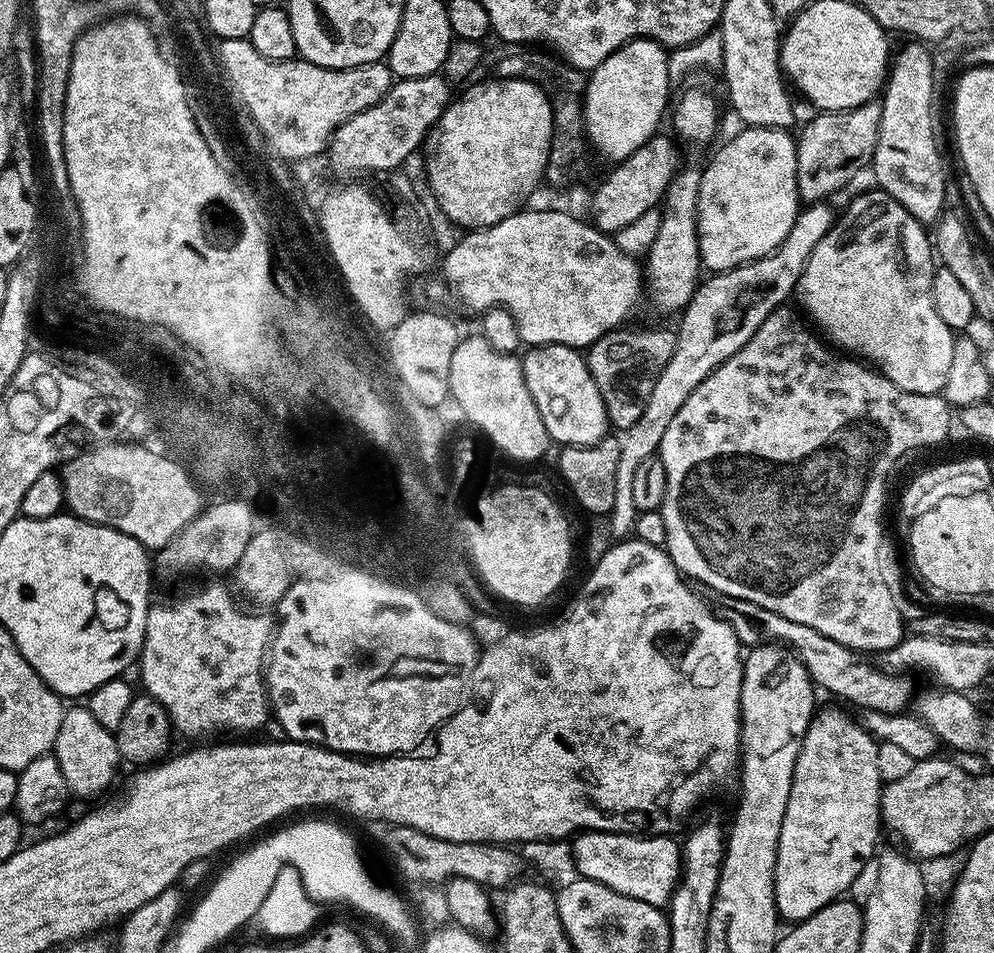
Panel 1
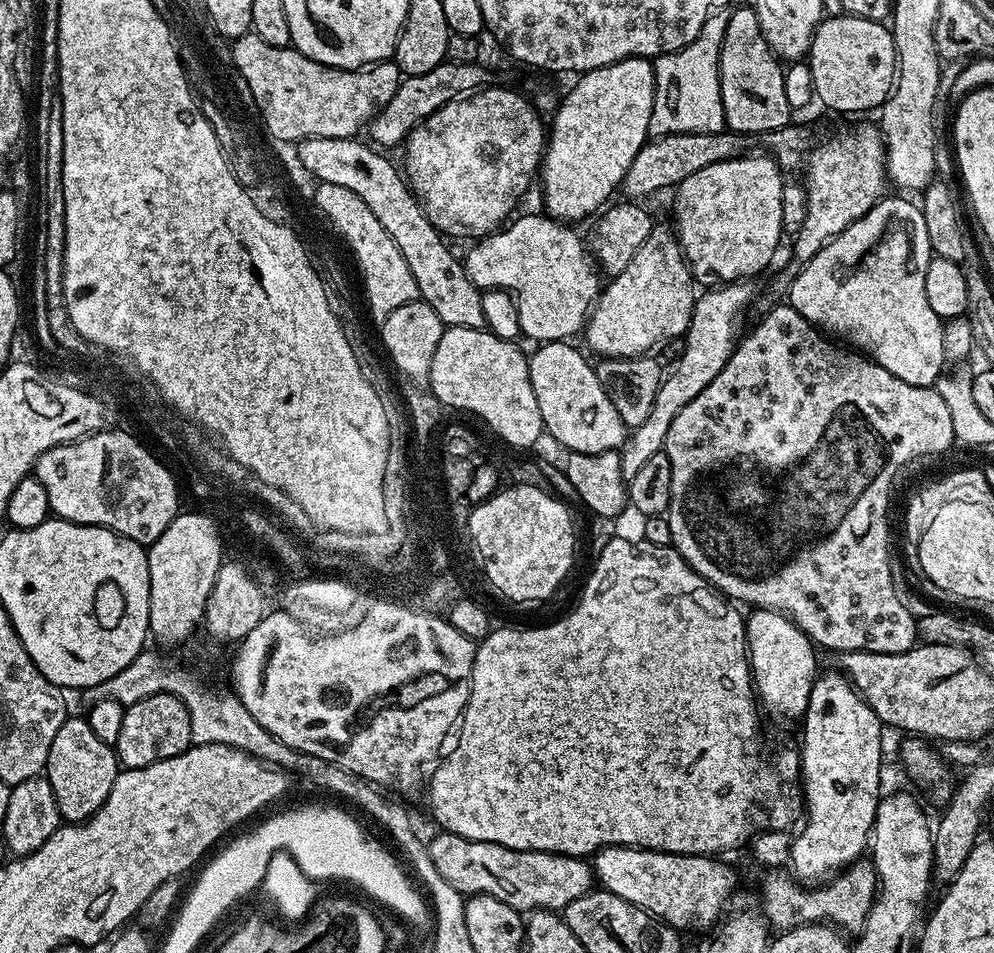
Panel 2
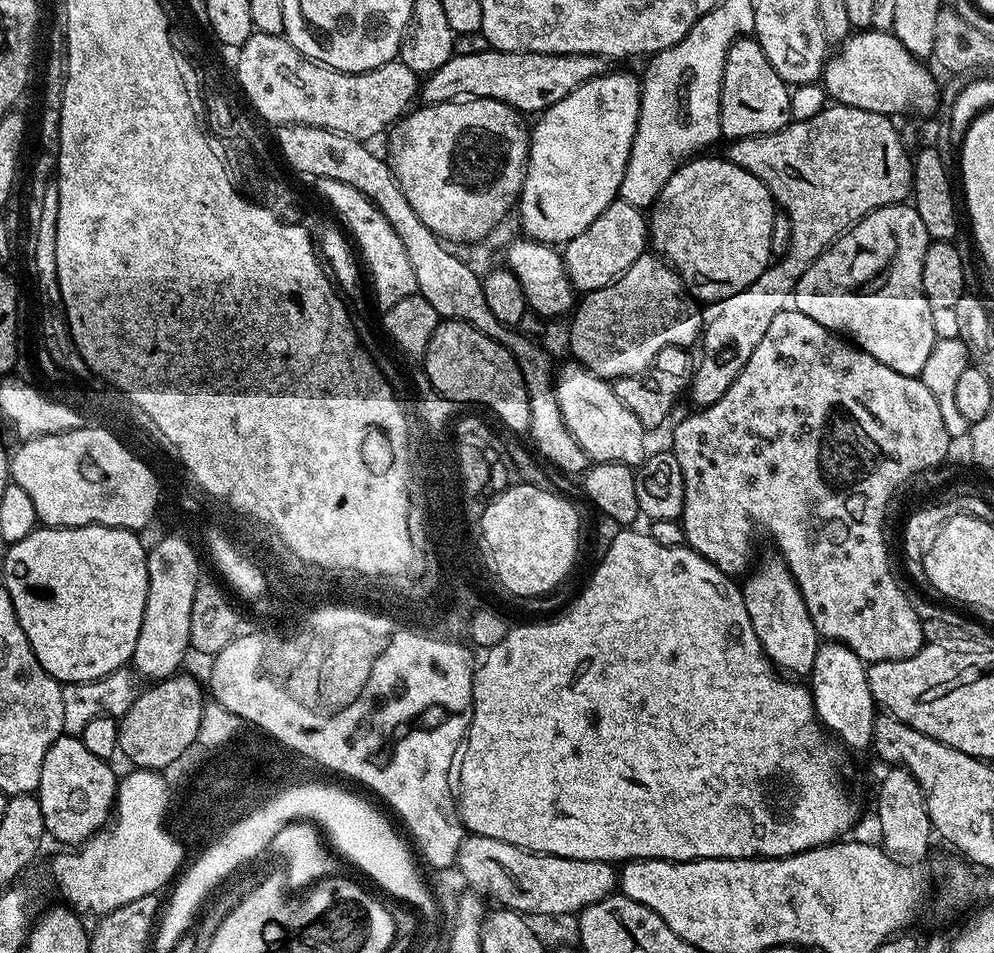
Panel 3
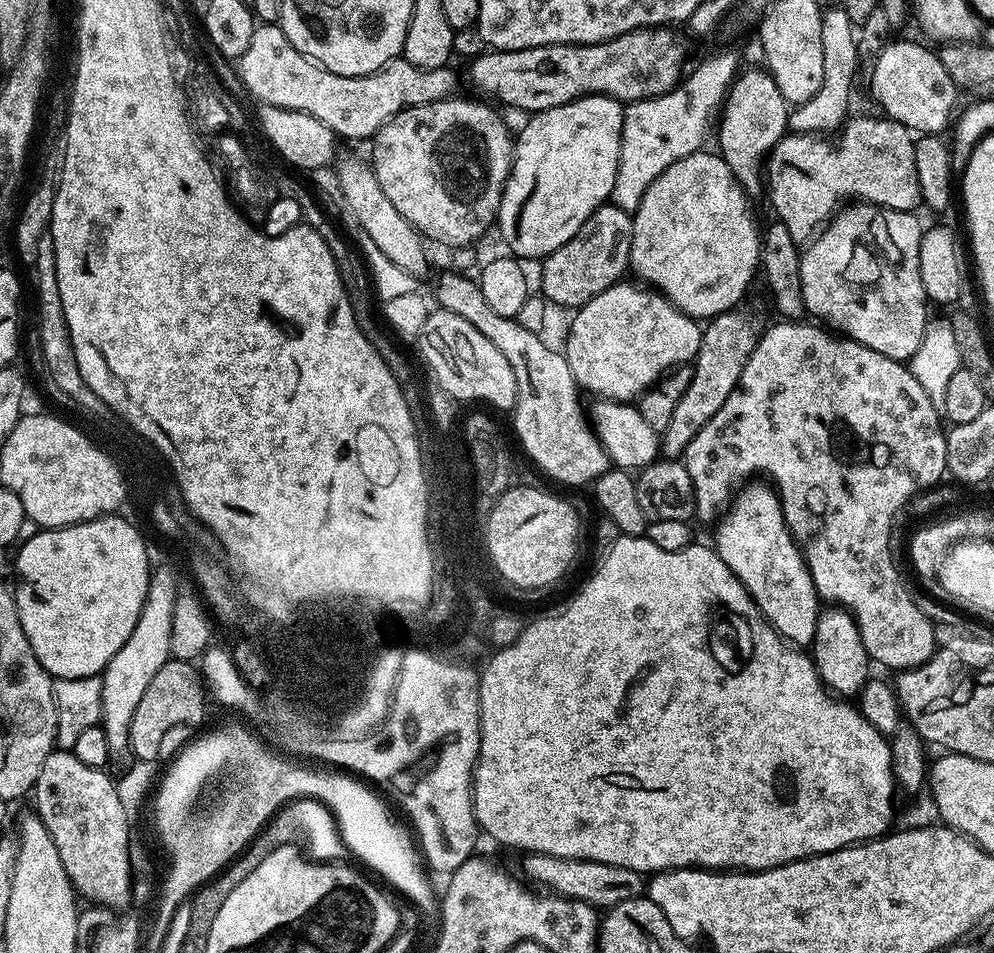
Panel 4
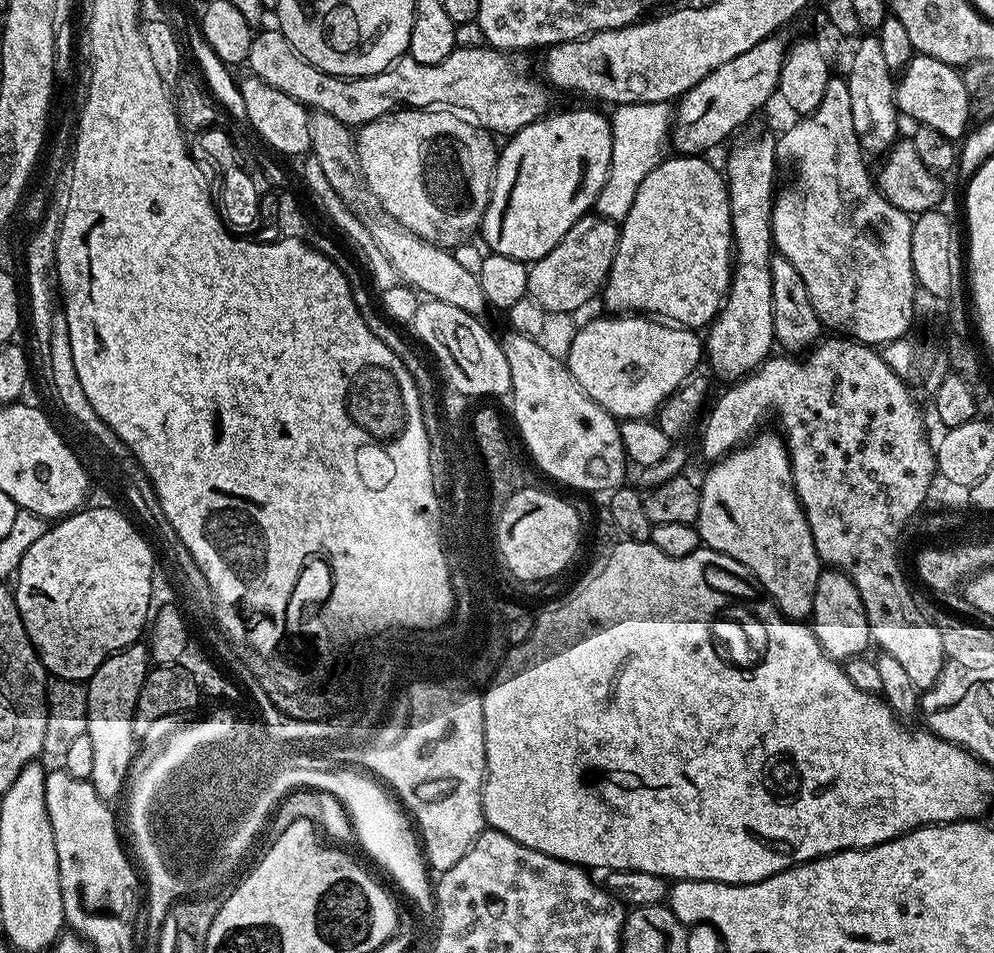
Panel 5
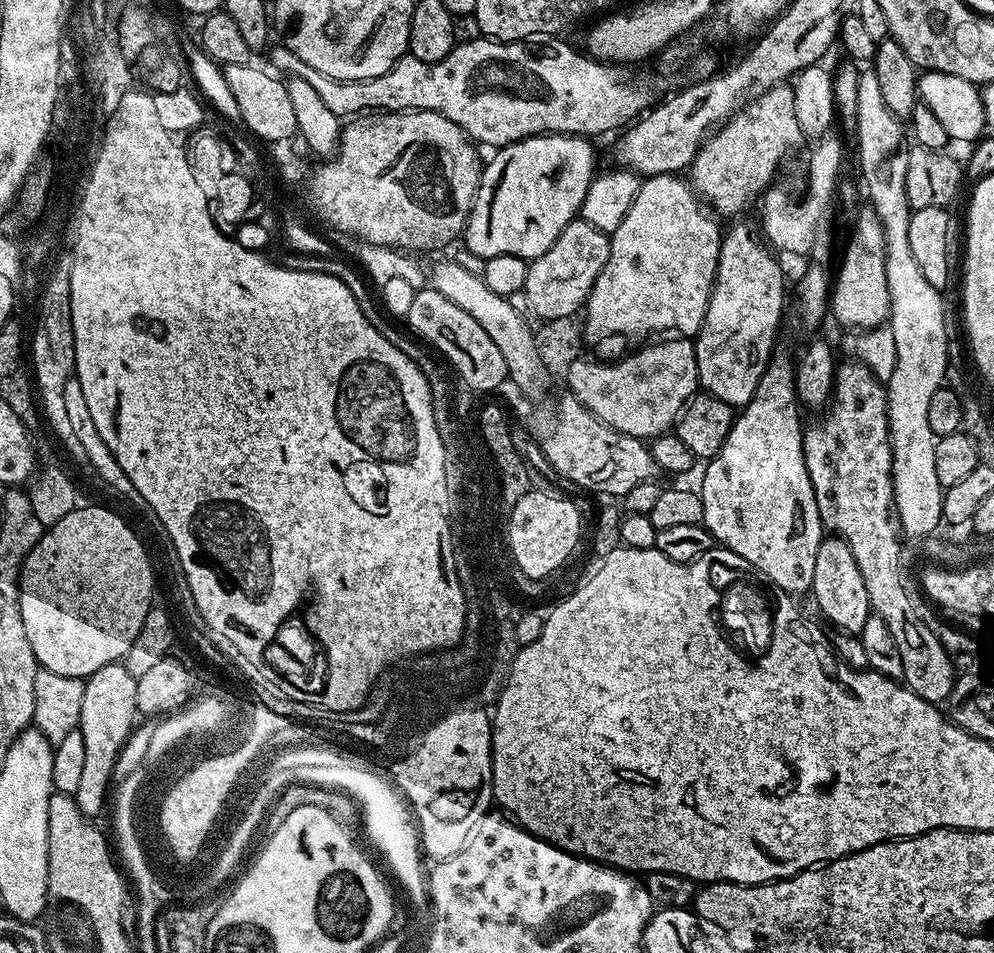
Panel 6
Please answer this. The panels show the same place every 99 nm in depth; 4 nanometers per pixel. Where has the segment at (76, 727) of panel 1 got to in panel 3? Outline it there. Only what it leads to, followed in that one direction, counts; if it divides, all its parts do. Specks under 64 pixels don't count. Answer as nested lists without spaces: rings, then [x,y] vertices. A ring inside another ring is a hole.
[[[62,734],[42,758],[42,774],[35,797],[42,806],[44,831],[60,846],[79,846],[109,823],[116,802],[118,775],[109,761],[86,750],[79,736]]]

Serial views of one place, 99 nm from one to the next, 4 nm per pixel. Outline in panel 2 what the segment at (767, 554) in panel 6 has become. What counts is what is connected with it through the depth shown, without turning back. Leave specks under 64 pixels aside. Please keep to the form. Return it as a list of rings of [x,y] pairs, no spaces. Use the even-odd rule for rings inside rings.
[[[756,608],[746,616],[746,635],[748,637],[748,667],[752,669],[752,682],[763,715],[776,724],[788,724],[791,720],[799,721],[808,708],[810,690],[814,686],[818,669],[816,669],[817,645],[792,621],[790,616],[776,612],[772,608]]]

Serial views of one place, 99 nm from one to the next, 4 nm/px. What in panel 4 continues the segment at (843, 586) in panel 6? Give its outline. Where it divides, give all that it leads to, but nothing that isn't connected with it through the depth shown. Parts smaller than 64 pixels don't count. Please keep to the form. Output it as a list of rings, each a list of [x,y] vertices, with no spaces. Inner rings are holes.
[[[828,606],[823,609],[816,623],[810,655],[816,663],[816,673],[829,692],[841,697],[855,697],[870,678],[868,651],[862,642],[856,620],[845,608]]]

